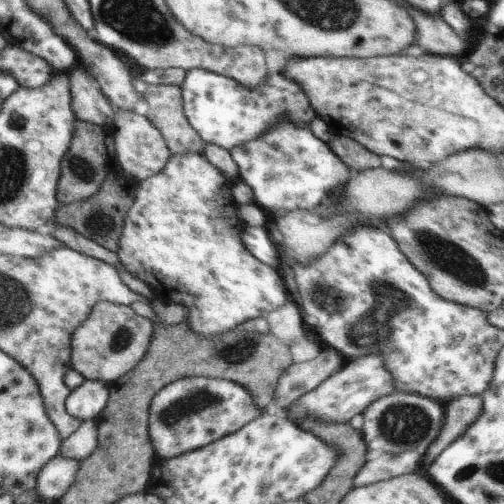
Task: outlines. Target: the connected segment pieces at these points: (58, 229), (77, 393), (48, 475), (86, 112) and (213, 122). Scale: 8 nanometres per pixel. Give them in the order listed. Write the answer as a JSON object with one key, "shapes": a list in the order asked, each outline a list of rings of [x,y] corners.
{"shapes":[[[[56,223],[52,236],[56,237],[61,243],[64,243],[69,249],[74,249],[78,252],[85,253],[90,257],[104,261],[117,270],[121,266],[121,260],[119,259],[117,252],[112,252],[106,247],[99,245],[92,239],[76,232],[74,228],[70,229]]],[[[83,379],[82,384],[70,391],[65,400],[70,416],[82,420],[98,420],[104,408],[108,407],[109,386],[101,380]]],[[[60,453],[54,455],[40,469],[40,479],[35,487],[37,498],[42,501],[59,501],[73,486],[79,463]]],[[[76,68],[70,76],[72,86],[72,106],[78,120],[90,121],[108,128],[116,110],[100,88],[94,86],[94,78],[88,74],[88,68]]],[[[206,69],[190,70],[185,76],[181,92],[184,95],[184,113],[190,124],[208,144],[229,151],[261,137],[283,117],[308,129],[318,116],[301,86],[290,77],[286,78],[282,71],[270,74],[264,84],[254,91],[243,87],[236,79]]]]}

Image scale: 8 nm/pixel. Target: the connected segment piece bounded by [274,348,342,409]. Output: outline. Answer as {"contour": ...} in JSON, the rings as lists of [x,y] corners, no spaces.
{"contour":[[[330,348],[322,350],[304,363],[292,363],[277,384],[277,400],[280,408],[285,409],[309,390],[314,390],[323,380],[340,371],[342,356]]]}

